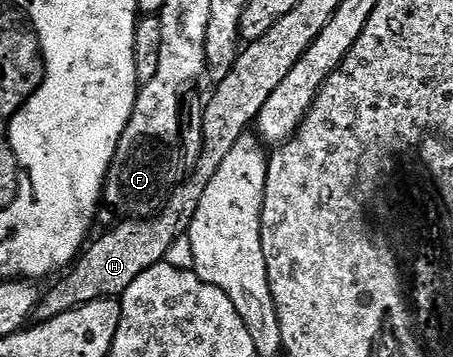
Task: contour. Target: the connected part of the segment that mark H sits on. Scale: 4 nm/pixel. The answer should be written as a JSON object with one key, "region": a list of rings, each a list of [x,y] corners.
{"region":[[[157,216],[146,220],[131,218],[122,221],[123,224],[113,232],[95,244],[93,242],[67,274],[69,276],[64,275],[61,278],[64,279],[55,290],[54,315],[60,316],[91,301],[122,297],[123,292],[145,270],[162,263],[170,255],[170,250],[179,237],[176,220],[163,217]]]}

